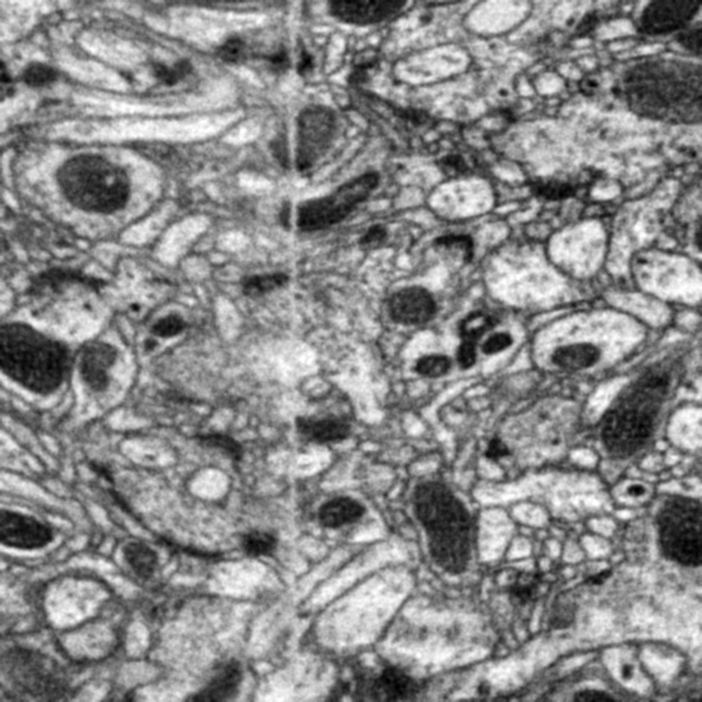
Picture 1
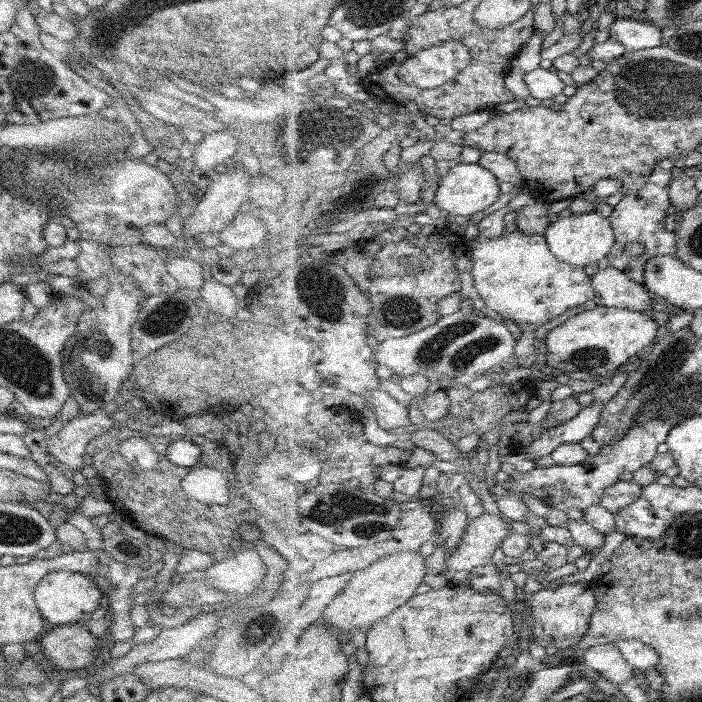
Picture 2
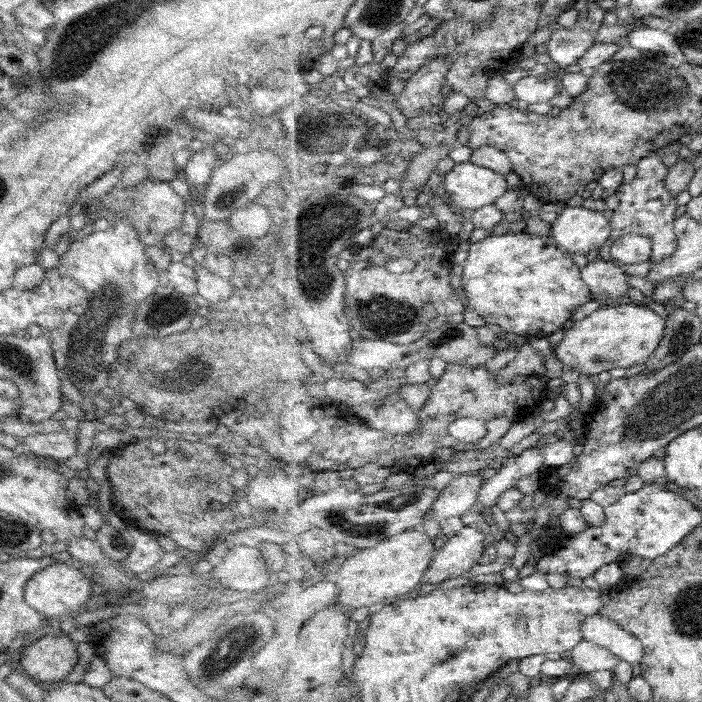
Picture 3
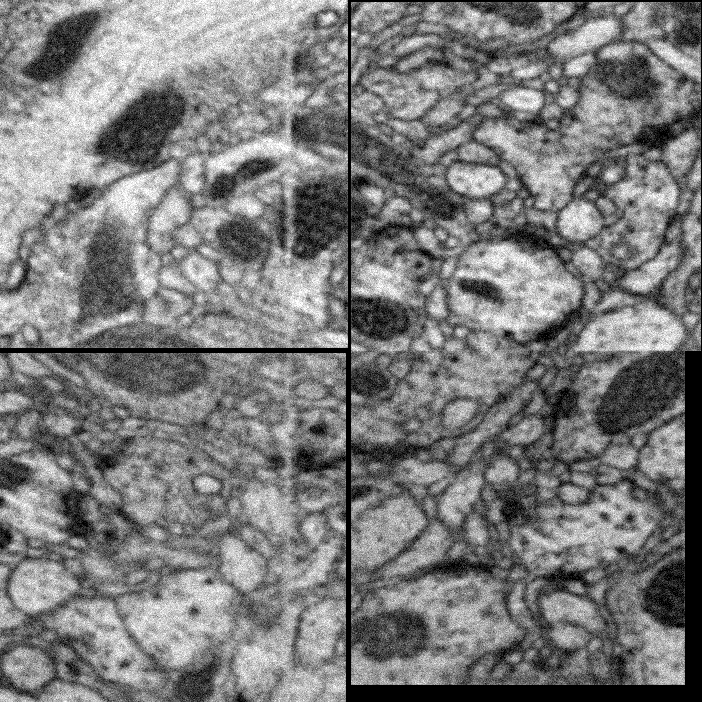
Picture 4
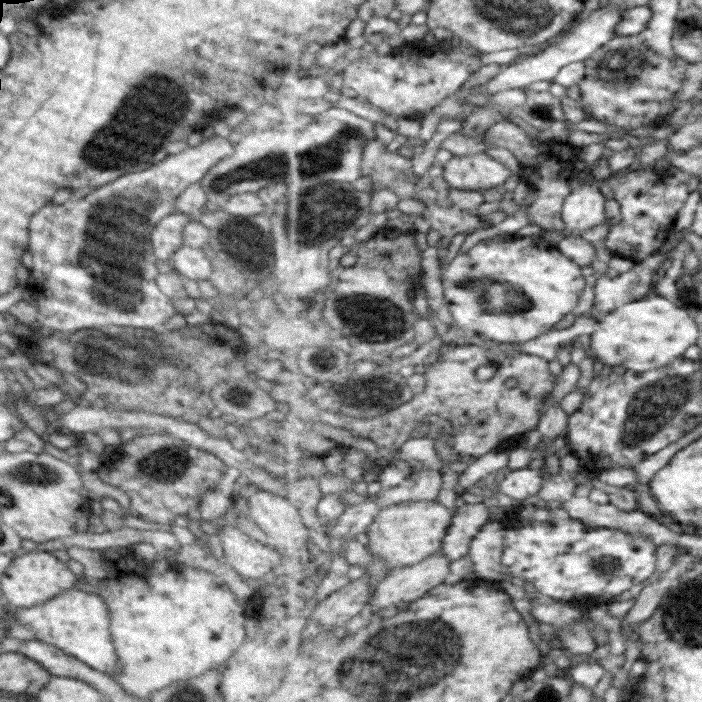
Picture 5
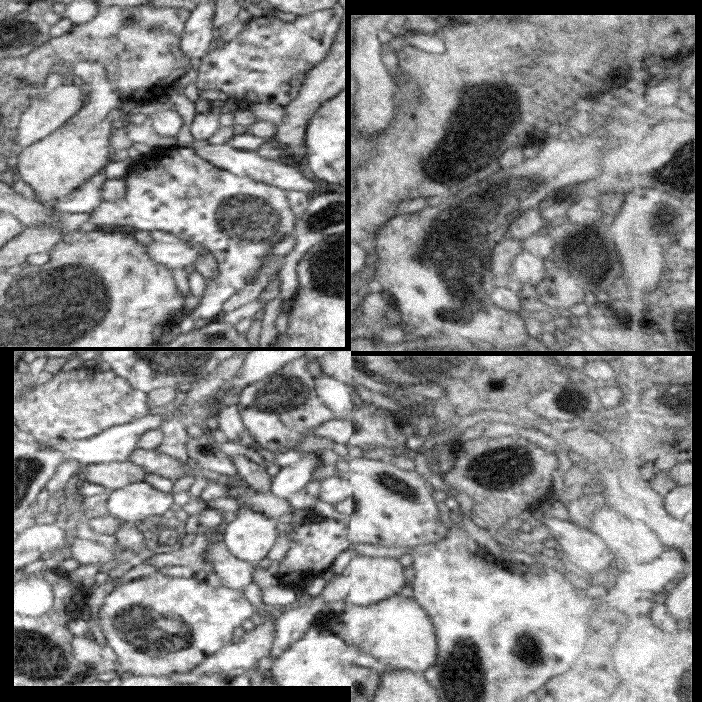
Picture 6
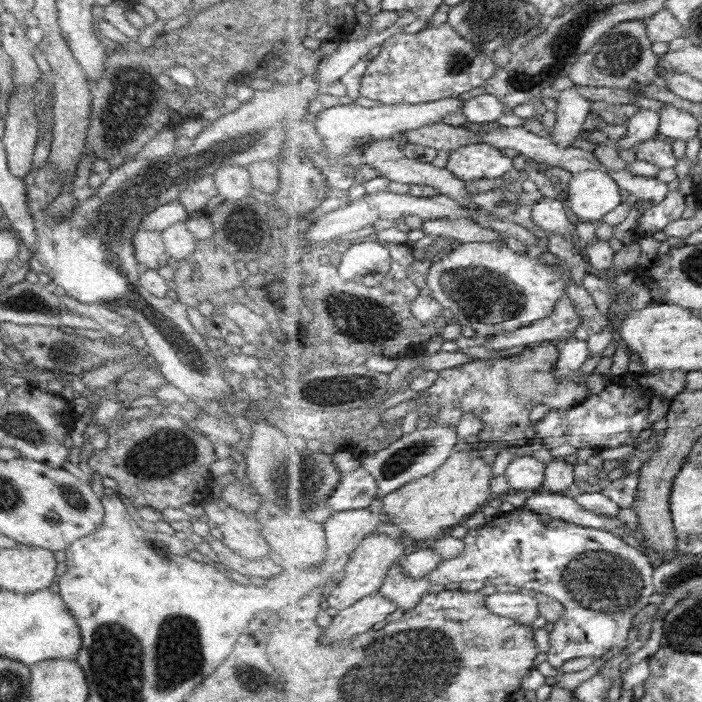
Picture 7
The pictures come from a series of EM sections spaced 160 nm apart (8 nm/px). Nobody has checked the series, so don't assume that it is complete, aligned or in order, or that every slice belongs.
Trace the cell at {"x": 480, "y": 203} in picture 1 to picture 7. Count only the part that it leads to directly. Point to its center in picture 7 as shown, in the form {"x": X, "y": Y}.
{"x": 481, "y": 162}

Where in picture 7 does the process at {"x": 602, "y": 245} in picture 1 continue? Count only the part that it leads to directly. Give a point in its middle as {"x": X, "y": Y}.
{"x": 593, "y": 194}

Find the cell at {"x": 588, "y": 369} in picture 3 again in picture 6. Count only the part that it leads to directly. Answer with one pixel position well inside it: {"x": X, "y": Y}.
{"x": 322, "y": 669}

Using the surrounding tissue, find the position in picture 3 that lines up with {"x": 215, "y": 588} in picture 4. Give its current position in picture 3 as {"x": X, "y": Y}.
{"x": 220, "y": 587}

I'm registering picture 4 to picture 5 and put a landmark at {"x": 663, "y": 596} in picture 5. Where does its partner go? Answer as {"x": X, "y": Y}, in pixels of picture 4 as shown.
{"x": 646, "y": 579}

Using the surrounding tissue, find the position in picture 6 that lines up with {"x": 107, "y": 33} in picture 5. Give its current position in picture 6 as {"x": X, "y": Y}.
{"x": 450, "y": 48}

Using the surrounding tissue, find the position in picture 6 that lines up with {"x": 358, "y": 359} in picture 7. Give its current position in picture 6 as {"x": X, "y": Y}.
{"x": 1, "y": 4}

